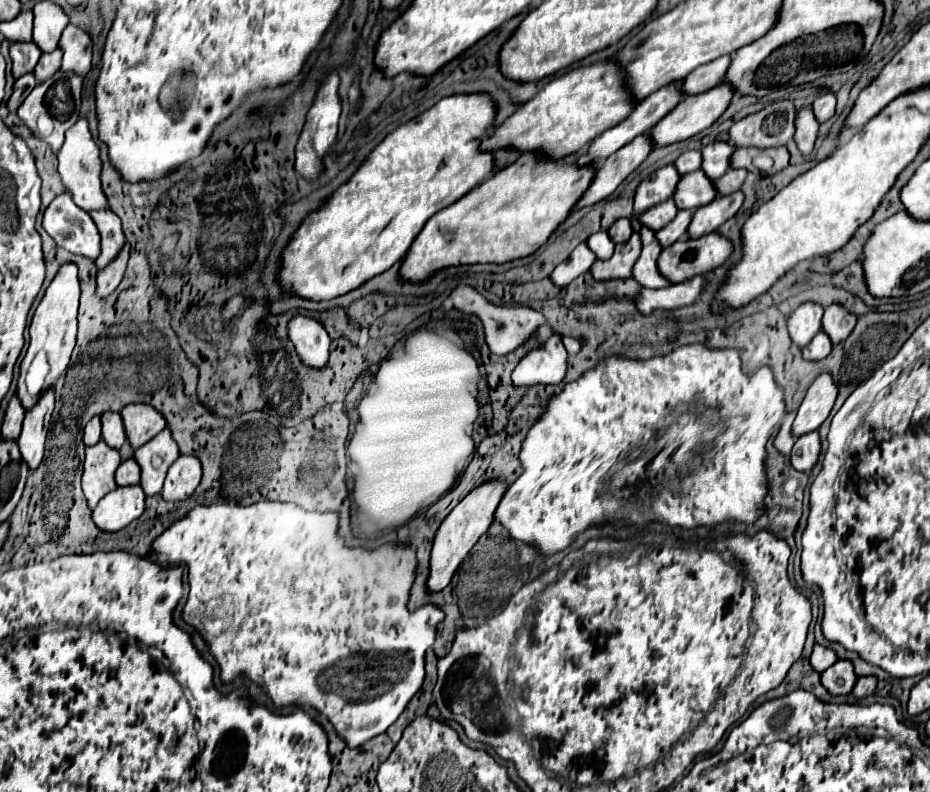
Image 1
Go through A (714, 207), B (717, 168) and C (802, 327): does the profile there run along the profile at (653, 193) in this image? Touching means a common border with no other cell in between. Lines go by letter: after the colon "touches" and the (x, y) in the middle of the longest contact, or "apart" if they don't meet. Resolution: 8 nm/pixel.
A: apart
B: apart
C: apart

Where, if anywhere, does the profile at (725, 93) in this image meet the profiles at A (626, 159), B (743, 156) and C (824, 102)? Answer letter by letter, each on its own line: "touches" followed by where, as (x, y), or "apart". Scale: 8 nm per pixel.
A: touches (651, 139)
B: apart
C: apart

